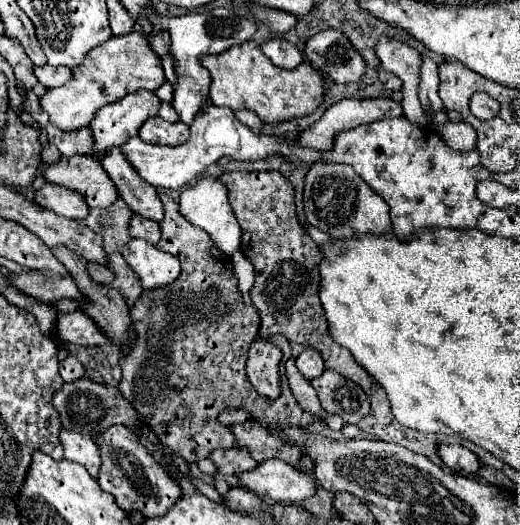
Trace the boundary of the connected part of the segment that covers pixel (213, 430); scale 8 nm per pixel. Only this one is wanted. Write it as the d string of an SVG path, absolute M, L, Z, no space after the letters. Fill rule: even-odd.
M160 193L160 199L164 203L164 221L160 223L162 237L158 241L158 247L180 259L182 275L172 285L166 285L156 291L146 291L132 307L132 319L136 321L138 339L136 345L130 347L130 353L120 359L120 393L134 405L138 413L142 413L152 431L160 435L162 443L176 449L176 453L180 453L180 457L184 457L188 463L206 459L214 449L230 449L234 446L235 438L231 426L223 425L218 420L218 416L226 407L246 407L264 425L286 423L306 427L310 423L316 423L316 417L304 413L298 401L294 399L288 387L284 367L280 367L282 391L276 399L260 397L254 389L250 389L250 381L246 377L246 359L248 347L256 339L260 327L260 315L252 305L246 305L242 301L230 257L216 249L208 233L196 229L178 213L178 203L174 203L172 197Z

